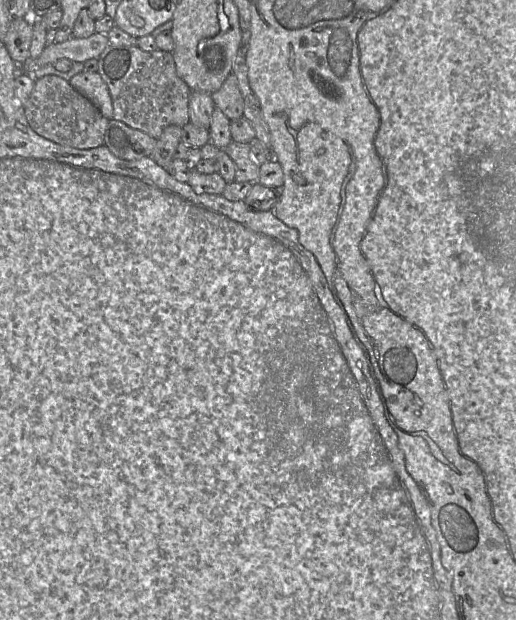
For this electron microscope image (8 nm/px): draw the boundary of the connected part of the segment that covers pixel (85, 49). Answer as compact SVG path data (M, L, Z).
M95 32L86 38L71 37L62 43L46 46L40 56L34 60L35 66L52 65L63 58L82 63L91 58L98 59L108 44L109 39L103 33Z

